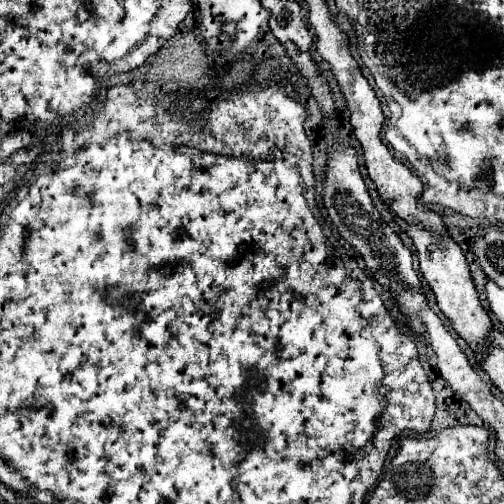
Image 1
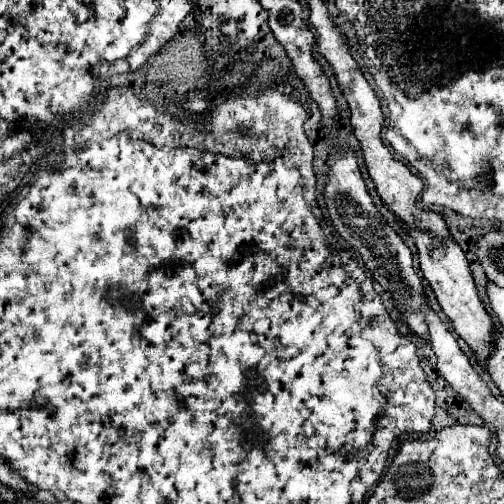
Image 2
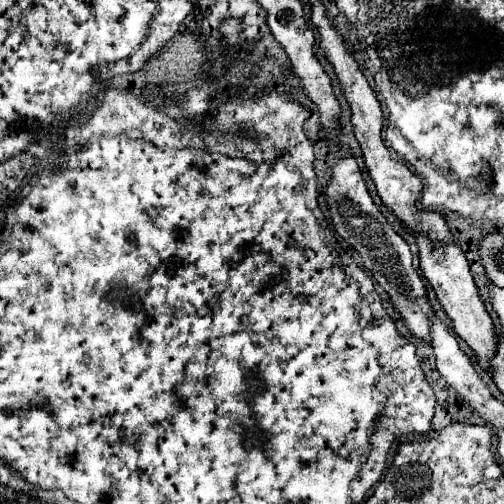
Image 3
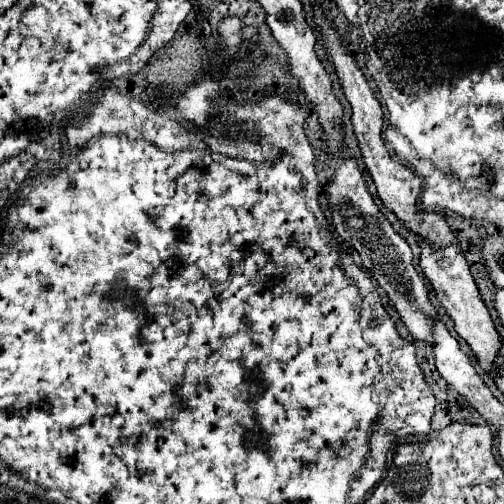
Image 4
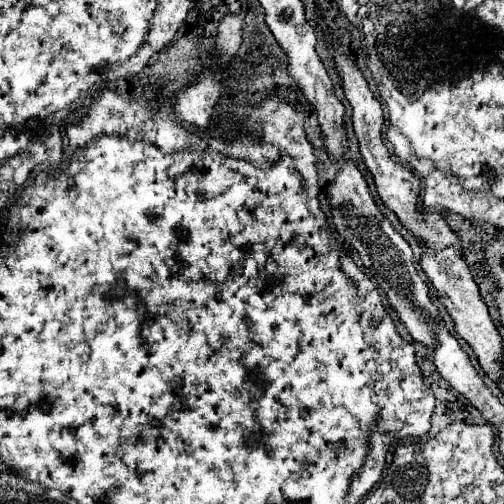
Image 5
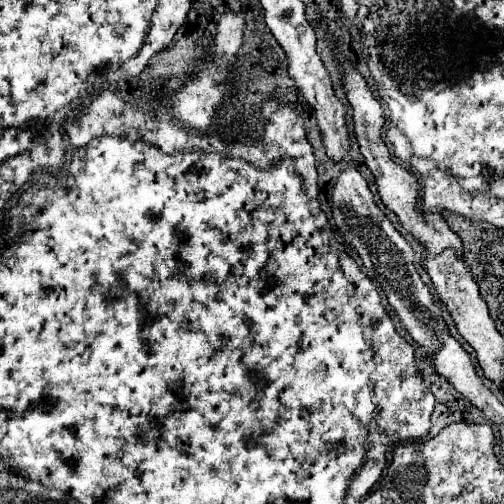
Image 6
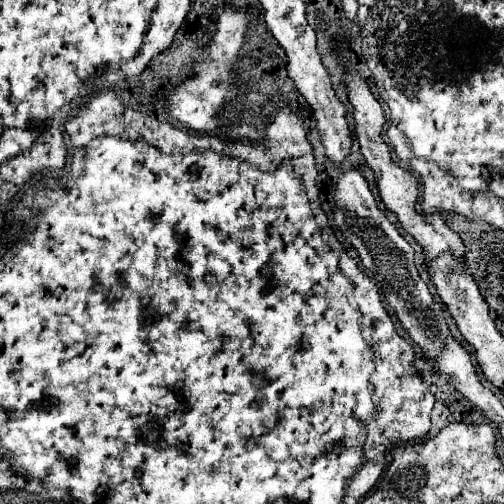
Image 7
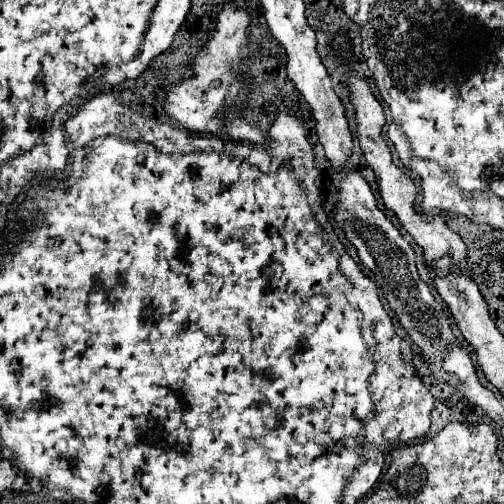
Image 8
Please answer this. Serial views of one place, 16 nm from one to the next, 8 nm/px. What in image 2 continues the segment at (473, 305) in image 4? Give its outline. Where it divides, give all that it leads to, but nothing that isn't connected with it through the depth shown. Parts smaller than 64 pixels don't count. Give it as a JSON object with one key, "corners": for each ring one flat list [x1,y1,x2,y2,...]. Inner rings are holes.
{"corners":[[404,226,404,228,408,230,408,234,414,238,416,246,418,246,420,270,422,270,424,278,430,282,430,286,432,286,432,290,434,290,434,294,436,294,436,298,438,298,438,304,442,306,444,314,452,320,454,332,456,332,462,340,466,340,466,344,476,352,480,366,484,368,484,366,486,366,486,360,492,356,492,350,494,350,494,324,492,324,492,320,490,320,490,316,488,316,484,304,482,304,480,298,478,298,478,292,476,292,476,286,474,286,474,280,472,280,472,274,470,274,470,268,468,268,468,260,466,260,464,252,462,252,462,248,460,248,458,244,454,244,452,240,444,240,444,242,440,242,440,240,432,238,428,232,420,232,420,230,416,230,416,228,408,228,408,226]]}

